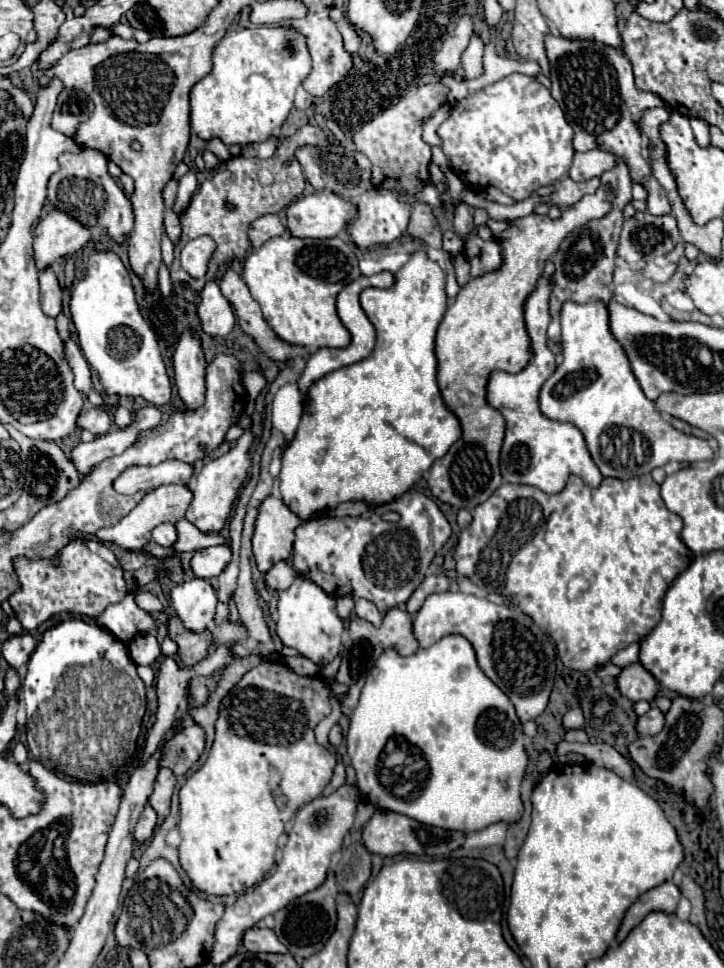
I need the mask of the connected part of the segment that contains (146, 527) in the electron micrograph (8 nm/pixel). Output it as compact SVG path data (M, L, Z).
M163 485L163 487L157 487L157 489L149 491L143 497L143 501L127 517L123 517L117 525L97 529L93 533L93 537L97 541L101 541L101 543L113 543L113 545L117 545L121 549L127 549L127 551L141 549L151 539L151 531L157 525L161 525L161 523L171 523L171 525L177 523L185 515L191 499L193 499L193 493L187 487L183 487L183 485Z

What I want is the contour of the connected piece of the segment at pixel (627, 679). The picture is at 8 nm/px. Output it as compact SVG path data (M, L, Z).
M633 663L633 665L625 667L621 671L621 675L617 677L617 687L633 703L637 703L641 699L651 701L651 699L655 699L655 695L659 691L657 679L641 663Z

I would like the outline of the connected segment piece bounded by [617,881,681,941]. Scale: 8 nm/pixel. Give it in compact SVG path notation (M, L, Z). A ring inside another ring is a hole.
M671 881L649 889L645 895L641 895L629 907L629 911L627 911L627 915L625 915L623 923L621 923L621 929L617 933L617 941L623 941L629 935L629 931L633 927L637 927L643 921L643 917L647 913L651 913L651 911L659 911L661 907L667 907L667 913L675 913L679 899L681 899L681 891Z

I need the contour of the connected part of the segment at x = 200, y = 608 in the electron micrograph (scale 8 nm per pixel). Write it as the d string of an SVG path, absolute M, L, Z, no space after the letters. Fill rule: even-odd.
M187 579L171 589L171 607L187 629L205 631L215 617L215 589L207 579Z

